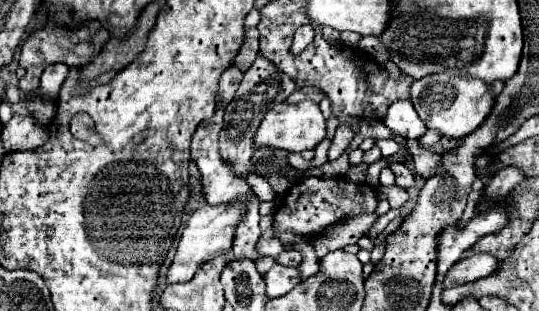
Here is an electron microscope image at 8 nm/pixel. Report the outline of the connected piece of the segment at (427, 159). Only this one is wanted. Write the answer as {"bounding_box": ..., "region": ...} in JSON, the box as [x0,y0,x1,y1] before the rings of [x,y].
{"bounding_box":[405,140,439,178],"region":[[[405,140],[405,142],[407,142],[407,148],[409,148],[411,156],[413,156],[413,164],[415,164],[417,176],[423,176],[423,178],[433,176],[437,172],[439,154],[433,154],[427,148],[421,148],[415,140]]]}

